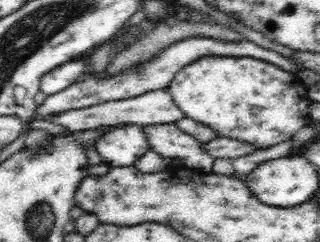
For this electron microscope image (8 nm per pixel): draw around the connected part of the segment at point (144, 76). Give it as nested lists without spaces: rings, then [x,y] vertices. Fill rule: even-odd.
[[[188,38],[170,46],[167,46],[157,54],[151,61],[144,63],[139,71],[132,71],[132,69],[126,69],[121,74],[112,78],[104,79],[102,74],[94,75],[91,73],[84,73],[74,84],[71,84],[68,88],[61,90],[53,95],[48,95],[43,104],[37,106],[34,119],[51,121],[57,114],[61,112],[81,109],[92,105],[97,105],[106,101],[120,100],[125,98],[132,98],[144,94],[145,92],[164,88],[169,86],[171,80],[176,76],[176,72],[180,70],[186,64],[194,62],[199,58],[206,56],[244,56],[258,58],[266,62],[270,62],[283,68],[284,70],[297,73],[300,69],[300,64],[295,62],[290,57],[286,57],[276,51],[266,49],[253,41],[226,41],[218,40],[214,38]]]

